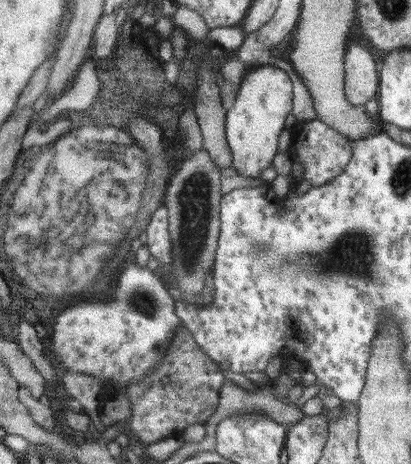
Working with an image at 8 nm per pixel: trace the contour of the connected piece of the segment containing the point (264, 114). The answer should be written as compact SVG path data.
M261 65L245 73L239 83L233 106L226 110L224 132L230 154L231 166L241 177L258 177L261 171L271 166L277 152L277 137L287 113L291 111L291 82L283 70Z

